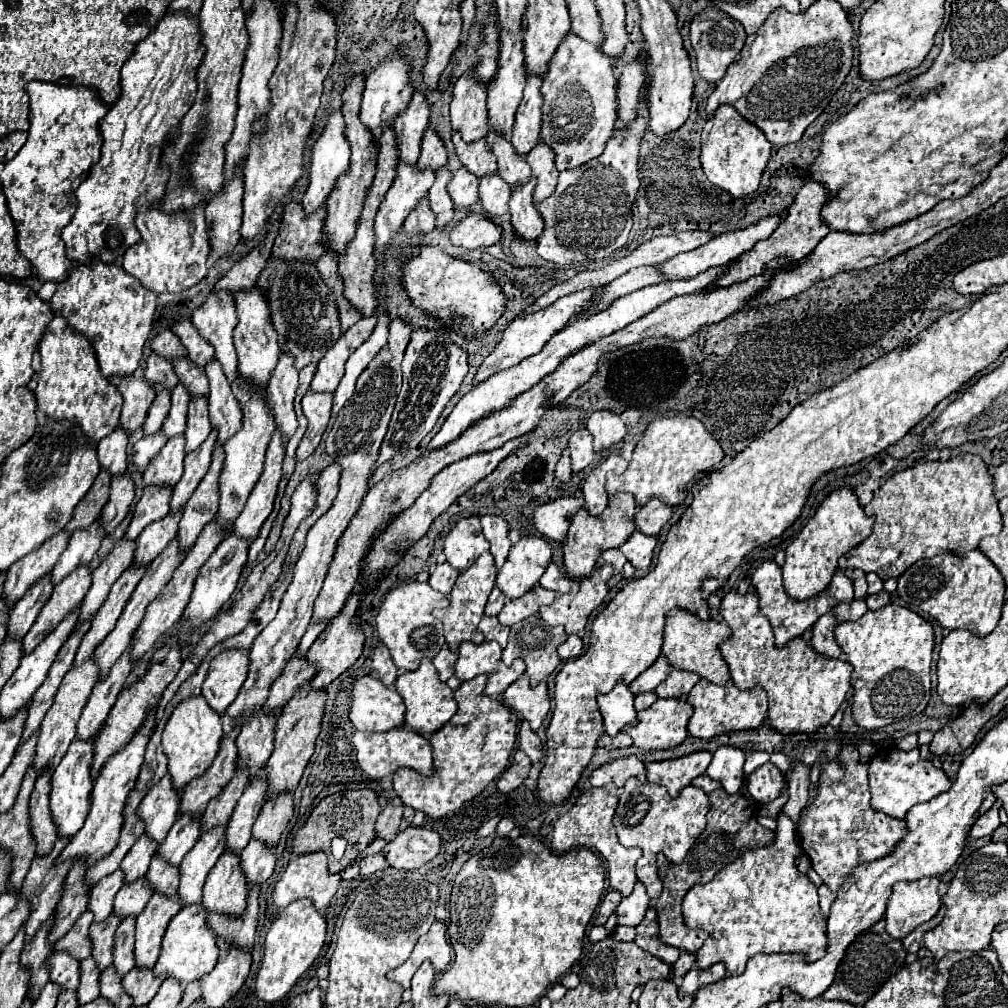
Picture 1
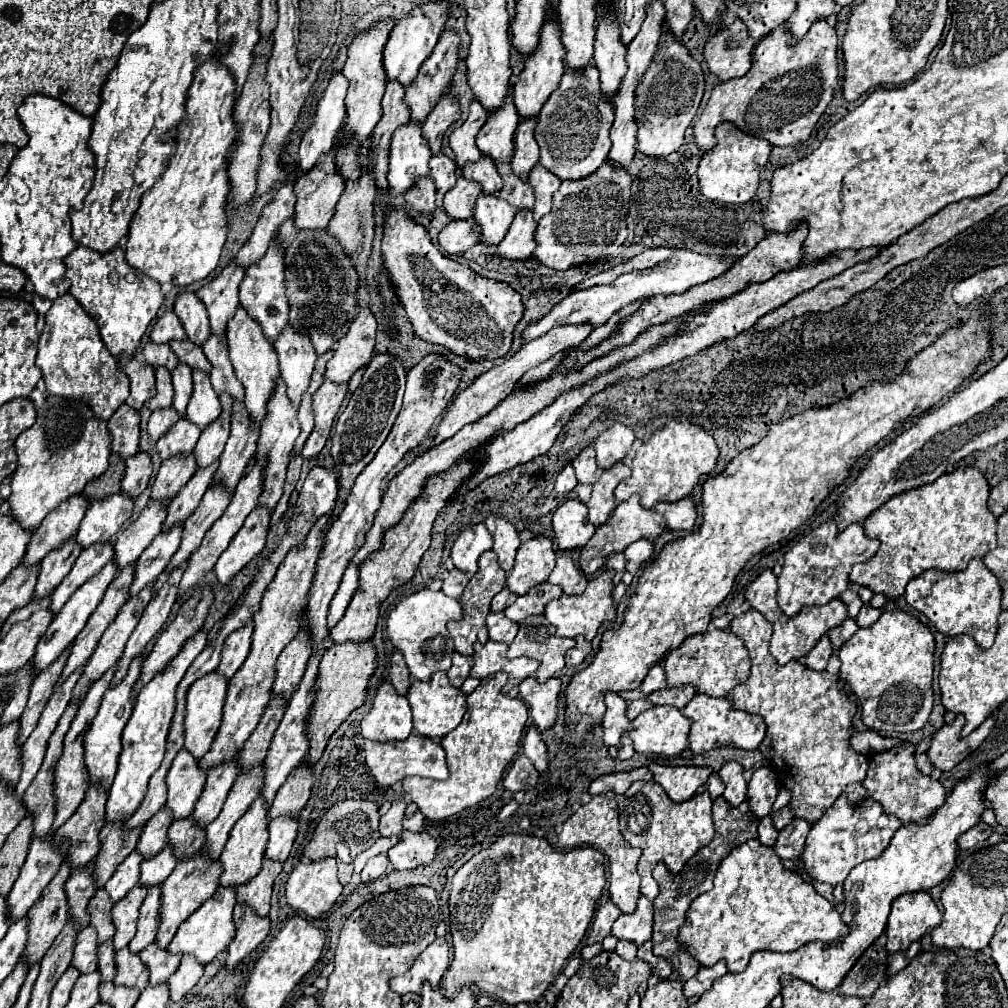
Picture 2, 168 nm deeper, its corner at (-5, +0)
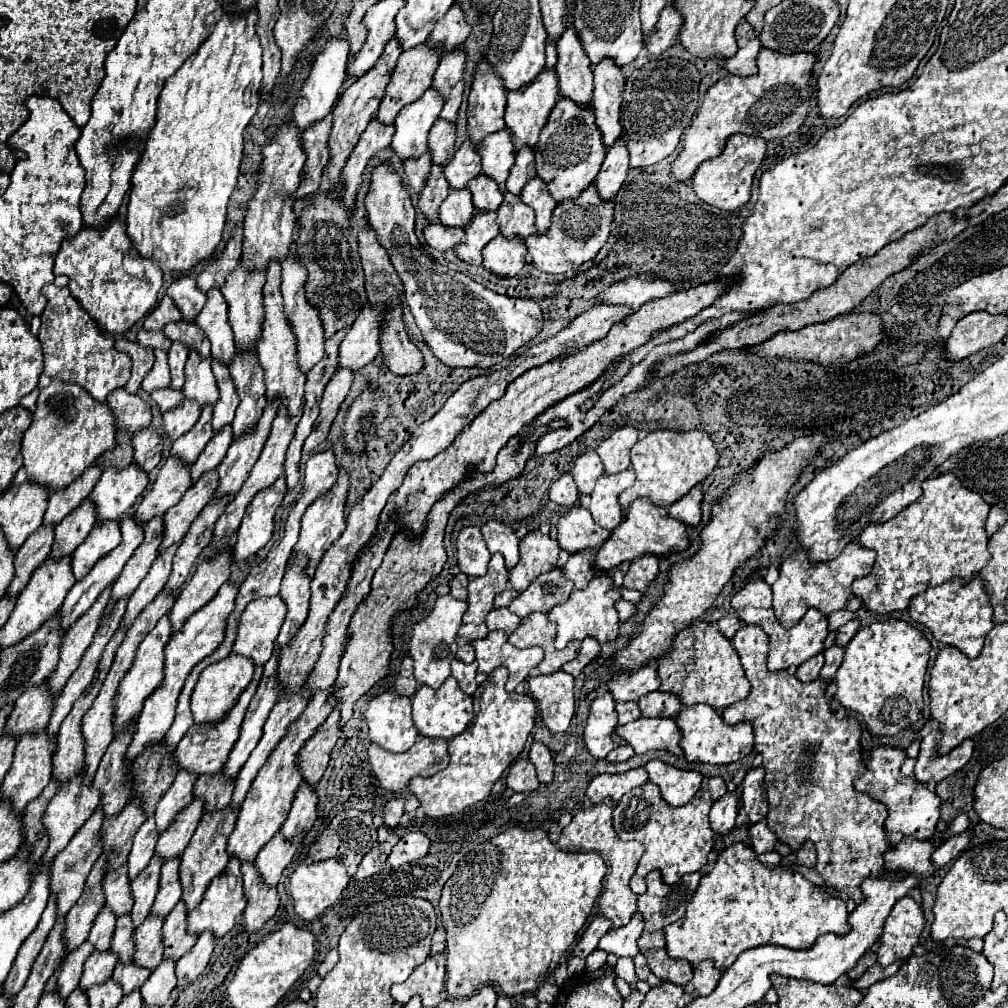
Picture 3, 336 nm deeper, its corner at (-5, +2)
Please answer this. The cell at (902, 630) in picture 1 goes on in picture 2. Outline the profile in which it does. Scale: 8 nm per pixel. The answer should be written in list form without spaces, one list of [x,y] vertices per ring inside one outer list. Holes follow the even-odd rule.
[[[894,609],[884,611],[880,619],[870,627],[860,627],[856,635],[852,635],[840,649],[838,657],[842,661],[840,677],[852,687],[856,693],[864,725],[878,731],[878,733],[902,733],[902,731],[916,731],[926,721],[926,711],[932,711],[932,671],[934,671],[934,635],[930,629],[920,623],[914,615]]]

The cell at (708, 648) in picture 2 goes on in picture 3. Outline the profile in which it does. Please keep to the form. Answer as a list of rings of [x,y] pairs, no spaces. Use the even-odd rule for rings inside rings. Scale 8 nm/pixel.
[[[690,625],[682,629],[674,645],[666,655],[658,659],[658,677],[662,681],[658,691],[672,693],[680,697],[682,705],[696,705],[696,703],[706,703],[714,709],[726,709],[742,699],[748,697],[750,693],[750,681],[744,675],[742,663],[728,663],[728,659],[738,659],[736,649],[728,657],[728,645],[732,645],[730,639],[726,639],[716,625]]]

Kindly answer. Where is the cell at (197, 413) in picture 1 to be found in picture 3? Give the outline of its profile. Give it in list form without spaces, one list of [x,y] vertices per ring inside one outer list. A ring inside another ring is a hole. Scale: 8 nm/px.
[[[190,349],[186,369],[184,369],[184,395],[198,401],[200,405],[214,405],[218,401],[218,387],[212,375],[210,359],[202,359],[196,349]]]

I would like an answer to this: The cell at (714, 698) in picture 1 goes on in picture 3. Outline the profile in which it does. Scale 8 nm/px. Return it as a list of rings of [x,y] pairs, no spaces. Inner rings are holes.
[[[694,705],[694,707],[682,707],[678,713],[676,721],[682,739],[680,747],[684,751],[684,757],[688,763],[700,761],[700,763],[710,763],[710,765],[728,765],[734,761],[744,759],[746,755],[752,753],[754,747],[754,733],[748,723],[742,725],[726,725],[716,709],[710,709],[708,705]]]

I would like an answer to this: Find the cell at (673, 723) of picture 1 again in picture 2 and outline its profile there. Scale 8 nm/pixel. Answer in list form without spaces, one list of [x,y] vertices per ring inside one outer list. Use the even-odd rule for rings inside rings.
[[[656,705],[640,713],[632,725],[634,729],[626,735],[632,739],[638,753],[678,755],[688,745],[692,721],[684,717],[678,707]]]

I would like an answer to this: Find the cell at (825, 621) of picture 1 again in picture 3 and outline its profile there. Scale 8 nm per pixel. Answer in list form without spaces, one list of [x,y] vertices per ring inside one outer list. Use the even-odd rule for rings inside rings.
[[[818,653],[816,657],[810,657],[808,661],[804,661],[804,663],[798,667],[796,677],[798,677],[800,681],[804,681],[804,683],[816,681],[816,679],[818,679],[818,675],[820,675],[822,665],[824,665],[824,655],[822,655],[822,653]]]

